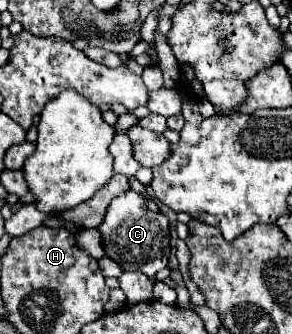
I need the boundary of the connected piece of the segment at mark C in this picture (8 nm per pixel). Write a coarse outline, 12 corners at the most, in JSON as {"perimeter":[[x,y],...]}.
{"perimeter":[[134,191],[100,223],[106,255],[150,279],[170,255],[168,217]]}

